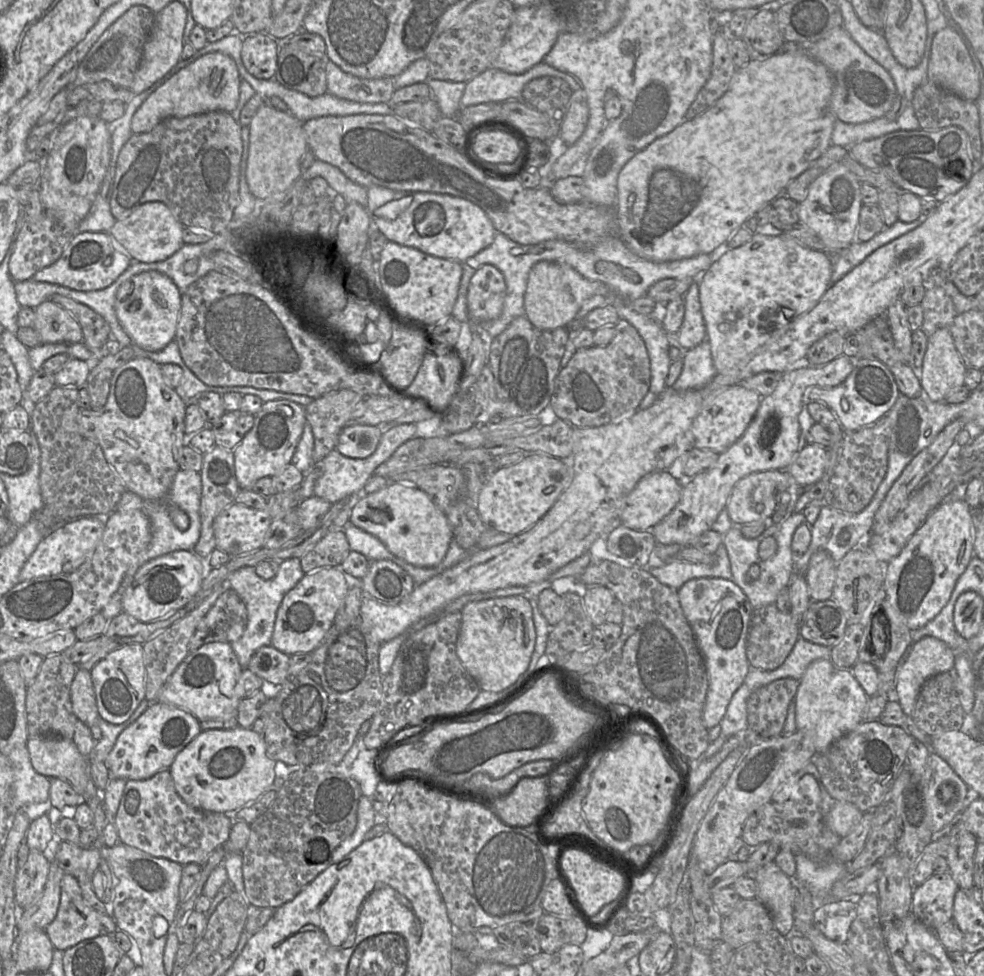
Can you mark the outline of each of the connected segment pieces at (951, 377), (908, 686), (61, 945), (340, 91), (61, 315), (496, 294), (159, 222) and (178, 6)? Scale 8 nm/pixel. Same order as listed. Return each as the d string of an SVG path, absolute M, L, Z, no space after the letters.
M940 328L928 339L923 358L920 385L931 401L942 402L945 397L964 386L966 364L961 359L949 328Z
M926 636L914 642L895 670L897 701L912 716L923 684L930 677L954 669L956 654L942 641Z
M64 874L56 917L44 929L55 949L67 950L86 939L111 935L117 930L117 925L112 916L99 913L86 903L78 880L70 874Z
M331 61L326 65L326 76L327 93L353 102L388 103L396 90L392 78L358 78Z
M46 300L35 310L33 329L40 335L42 344L79 343L83 332L73 315L56 303Z
M485 264L476 269L467 292L467 305L473 323L498 318L506 296L506 283L502 272L494 265Z
M152 201L140 205L127 218L116 220L109 234L133 262L152 263L166 260L184 245L183 229L164 203Z
M173 1L155 15L154 28L144 47L144 53L137 69L132 86L129 88L137 95L167 75L181 60L184 47L183 35L188 11L179 1Z

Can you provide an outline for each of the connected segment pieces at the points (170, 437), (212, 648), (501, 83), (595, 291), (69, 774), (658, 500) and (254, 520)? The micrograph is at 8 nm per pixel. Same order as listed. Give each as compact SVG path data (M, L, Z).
M134 358L113 372L105 405L99 410L79 409L82 436L98 443L106 461L119 474L126 491L146 500L165 500L179 469L179 454L188 441L185 433L186 403L165 382L161 366L149 358Z
M211 642L188 654L163 685L157 701L170 704L194 715L199 721L237 718L238 705L244 698L240 665L231 644Z
M540 62L522 74L511 74L497 68L489 68L466 83L460 101L461 108L486 102L504 103L519 100L525 85L544 76L561 78L574 91L583 89L576 76L559 71L545 62Z
M539 261L528 275L524 295L524 315L533 325L541 329L566 327L576 319L583 302L594 295L620 296L611 286L600 281L588 280L565 264Z
M54 735L28 737L26 747L37 773L68 781L90 807L88 759L79 752L73 740Z
M666 471L647 474L625 497L620 523L634 530L650 530L675 508L682 489Z
M233 503L215 520L216 547L231 556L260 549L271 522L272 517L268 511Z

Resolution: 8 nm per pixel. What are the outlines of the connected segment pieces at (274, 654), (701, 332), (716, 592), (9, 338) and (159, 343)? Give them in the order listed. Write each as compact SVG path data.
M271 645L262 646L254 652L246 668L264 681L282 685L289 678L290 656Z
M693 282L683 296L685 312L682 325L676 336L677 345L683 351L695 348L706 338L706 326L699 301L699 285Z
M693 578L677 589L682 611L697 638L705 659L709 686L702 712L705 727L719 725L733 694L751 669L746 656L746 641L753 607L732 579Z
M4 330L2 333L1 349L9 355L17 371L23 395L23 402L21 404L24 407L32 407L35 403L29 400L28 386L35 370L30 363L29 348L22 344L15 334Z
M155 270L134 275L123 282L116 293L118 321L133 344L146 351L162 350L175 339L180 310L180 290L169 277Z

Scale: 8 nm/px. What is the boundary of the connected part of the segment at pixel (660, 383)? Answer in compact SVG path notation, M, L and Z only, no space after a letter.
M616 307L616 310L621 320L626 320L636 328L649 355L650 387L638 407L639 410L643 410L652 406L667 388L666 378L671 365L668 354L669 334L650 315L639 313L630 307Z

